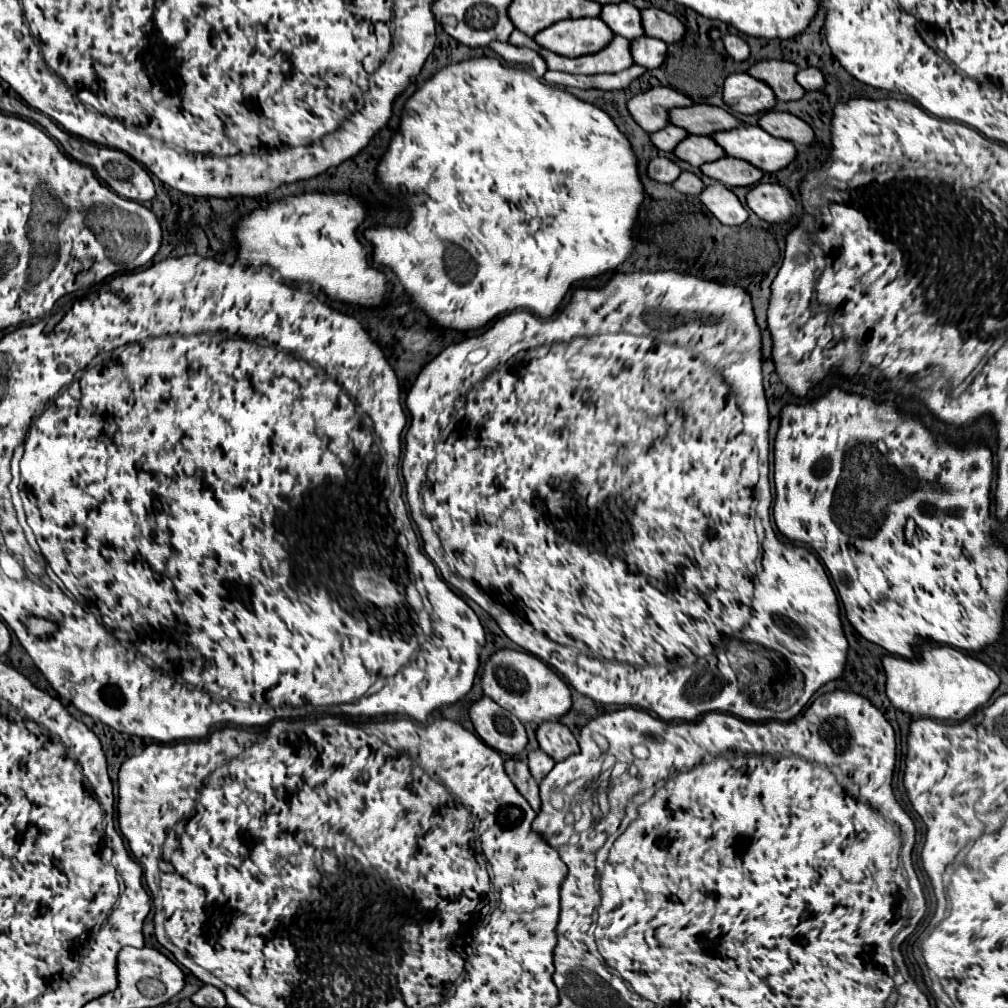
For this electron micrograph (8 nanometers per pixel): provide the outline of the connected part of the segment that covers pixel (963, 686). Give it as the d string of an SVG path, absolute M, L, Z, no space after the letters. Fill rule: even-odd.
M951 646L922 648L919 660L906 660L892 654L882 658L886 673L886 696L894 708L932 718L932 720L964 720L976 708L984 706L998 688L998 674L975 656Z

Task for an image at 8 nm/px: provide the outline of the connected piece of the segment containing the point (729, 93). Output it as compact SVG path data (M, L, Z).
M730 74L724 82L724 102L732 112L758 114L772 110L776 96L772 94L772 86L750 74Z

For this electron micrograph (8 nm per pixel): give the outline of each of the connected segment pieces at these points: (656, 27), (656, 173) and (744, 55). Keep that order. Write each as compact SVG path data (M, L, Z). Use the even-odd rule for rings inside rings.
M658 8L642 10L642 26L646 36L664 40L666 44L674 44L686 36L686 26L676 16Z
M654 158L648 164L648 176L654 178L656 182L672 184L680 174L682 174L680 166L676 162L672 162L670 158Z
M728 34L728 36L724 38L724 46L726 46L728 54L730 54L736 62L744 62L744 60L750 58L750 48L748 48L748 44L746 44L740 36Z

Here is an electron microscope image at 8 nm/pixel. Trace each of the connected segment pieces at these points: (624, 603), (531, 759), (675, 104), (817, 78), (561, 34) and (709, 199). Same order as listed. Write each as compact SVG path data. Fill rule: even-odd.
M668 270L668 272L656 272L656 274L650 274L650 272L632 272L632 274L616 274L616 276L612 276L612 278L610 278L610 282L608 282L608 284L606 284L606 286L604 286L604 288L596 288L596 290L586 290L586 288L584 288L584 287L578 287L578 286L576 286L576 287L574 287L574 288L572 288L572 290L571 290L571 292L570 292L570 295L569 295L569 297L568 297L568 298L569 298L569 299L568 299L568 300L566 300L566 302L567 302L567 303L566 303L566 304L564 304L564 306L562 306L562 308L560 308L560 310L561 310L561 311L560 311L560 312L559 312L559 314L558 314L558 315L556 315L556 316L555 316L555 317L553 317L553 318L548 318L548 319L543 319L543 318L540 318L540 317L537 317L537 316L535 316L535 315L533 315L533 314L532 314L532 313L528 313L528 312L527 312L527 311L522 311L522 310L519 310L519 311L516 311L516 312L512 312L512 313L509 313L509 314L506 314L506 316L502 316L502 318L500 318L500 320L496 320L496 322L494 322L494 324L492 324L492 326L488 326L488 327L487 327L487 328L486 328L486 329L484 329L484 330L483 330L483 331L481 331L481 332L480 332L480 333L478 333L478 334L477 334L477 335L475 335L475 336L473 336L473 337L469 337L469 338L467 338L467 339L466 339L466 342L462 342L462 344L454 344L454 346L448 346L448 348L446 348L446 350L444 350L444 352L442 352L442 354L440 354L440 356L436 356L436 358L434 358L434 360L432 360L432 362L428 362L428 364L426 364L426 366L424 366L424 370L422 370L422 372L420 372L420 376L418 376L418 380L416 380L416 382L414 382L414 386L412 386L412 390L410 390L410 394L408 394L408 400L406 400L406 404L410 404L410 414L412 414L412 424L410 424L410 430L408 430L408 436L406 436L406 452L404 452L404 464L402 464L402 474L404 474L404 480L406 480L406 498L408 498L408 504L410 504L410 510L412 510L412 518L414 518L414 522L416 522L416 524L418 524L418 528L420 528L420 534L422 534L422 540L424 540L424 550L426 550L426 554L428 554L428 556L430 556L430 558L432 558L432 562L434 562L434 564L436 564L436 566L438 566L438 568L440 568L440 572L442 572L442 578L444 578L444 580L446 580L446 582L448 582L448 584L452 584L452 586L454 586L454 588L458 588L458 590L460 590L460 592L464 592L464 594L466 594L466 596L468 596L468 598L472 598L472 600L474 600L474 602L476 602L476 604L478 604L478 606L482 606L482 608L484 608L484 610L486 610L486 612L488 612L488 614L490 614L490 616L492 616L492 618L494 618L494 620L496 620L496 622L498 622L498 626L500 626L500 628L502 628L502 632L504 632L504 634L506 634L506 636L508 636L508 638L510 638L510 640L512 640L512 642L514 642L514 644L518 644L518 646L520 646L520 648L524 648L524 650L526 650L526 652L532 652L532 654L534 654L534 656L536 656L536 658L540 658L540 660L542 660L542 662L546 662L546 664L548 664L548 666L550 666L550 668L554 668L554 670L556 670L556 672L558 672L558 674L560 674L560 676L562 676L562 678L566 678L566 680L568 680L568 682L570 682L570 684L572 684L572 688L574 688L574 690L578 690L578 692L580 692L580 694L584 694L584 696L588 696L588 698L592 698L592 700L594 700L594 702L600 702L600 704L618 704L618 706L634 706L634 708L642 708L642 710L648 710L648 712L654 712L654 714L658 714L658 716L660 716L660 718L662 718L662 720L668 720L668 722L670 722L670 720L686 720L686 722L690 722L690 720L694 720L694 718L696 718L696 716L700 716L700 714L706 714L706 712L728 712L728 714L734 714L734 716L740 716L740 718L742 718L742 720L752 720L752 722L762 722L762 720L792 720L792 718L794 718L794 716L798 716L798 712L800 712L800 710L802 710L802 708L804 708L804 706L806 706L806 704L808 704L808 700L810 700L810 698L812 698L812 694L814 694L814 692L816 692L816 690L818 690L818 688L820 688L820 686L822 686L822 684L826 684L826 682L830 682L830 680L836 680L836 678L838 678L838 676L840 676L840 674L842 674L842 670L844 670L844 664L846 664L846 652L848 652L848 642L846 642L846 638L844 638L844 630L842 630L842 622L840 622L840 616L838 616L838 614L840 614L840 606L838 606L838 598L836 598L836 592L834 592L834 588L832 588L832 584L830 584L830 578L828 578L828 574L826 574L826 570L824 570L824 566L822 566L822 564L820 564L820 562L818 562L818 558L816 558L816 556L814 556L814 554L812 554L812 552L810 552L810 550L806 550L806 548L802 548L802 546L796 546L796 544L784 544L784 542L780 542L780 540L776 540L776 536L774 536L774 532L772 532L772 526L770 526L770 518L768 518L768 512L770 512L770 507L771 507L771 505L772 505L772 502L773 502L773 496L772 496L772 494L771 494L771 490L770 490L770 482L769 482L769 460L768 460L768 458L769 458L769 436L768 436L768 431L769 431L769 425L770 425L770 418L769 418L769 411L768 411L768 408L766 408L766 396L764 396L764 386L762 386L762 362L764 362L764 358L762 358L762 330L760 330L760 326L758 326L758 324L756 324L756 316L754 316L754 306L752 306L752 296L750 296L750 292L748 292L748 290L744 290L744 288L740 288L740 286L732 286L732 284L718 284L718 282L714 282L714 280L704 280L704 278L696 278L696 276L692 276L692 274L682 274L682 273L679 273L679 272L674 272L674 270ZM652 334L660 334L660 336L658 336L658 338L656 338L656 340L654 340L654 338L652 338ZM489 373L490 373L490 374L492 374L492 376L490 376L490 380L488 380L488 378L486 378L486 380L484 380L484 382L482 382L482 384L480 384L480 386L476 386L476 388L473 388L473 386L474 386L474 385L475 385L475 384L476 384L476 383L477 383L477 381L480 381L480 380L481 380L481 379L483 379L483 378L485 378L485 377L486 377L486 376L487 376L487 374L489 374ZM450 422L456 422L456 430L454 430L454 432L456 432L456 434L454 434L454 438L452 438L452 448L450 448L450 438L448 438L448 448L446 448L446 454L436 454L436 444L438 444L438 440L440 440L440 438L442 438L442 434L444 434L444 430L446 430L446 428L448 428L448 424L450 424ZM736 636L738 636L738 638L740 638L740 642L738 642L738 640L734 640L734 642L730 642L730 648L728 648L728 652L726 652L726 656L728 656L728 660L730 660L730 664L728 664L728 660L726 660L726 658L718 658L718 660L716 660L716 662L714 662L714 660L712 660L712 658L706 658L706 656L710 656L710 654L724 654L724 650L726 650L726 648L724 648L724 644L726 644L726 640L728 640L728 638L736 638ZM628 662L654 662L654 664L662 664L662 666L628 666Z
M534 750L528 754L528 766L530 766L530 772L536 782L542 782L548 776L548 772L554 768L554 764L556 762L542 750Z
M666 86L650 88L642 94L636 94L628 100L628 110L634 116L634 120L646 130L656 132L668 126L668 110L692 106L694 102L684 96L682 92Z
M806 68L806 70L800 70L796 74L796 80L798 84L802 84L806 90L822 90L826 80L824 80L824 74L822 70L818 68Z
M600 18L560 20L534 36L540 46L570 58L602 50L612 38L614 32Z
M720 182L706 186L700 200L726 226L740 226L750 216L748 210L738 200L738 196L728 186L724 186Z

